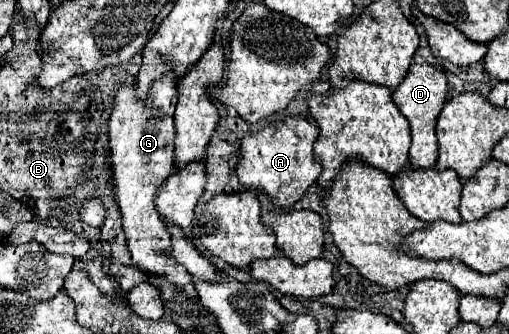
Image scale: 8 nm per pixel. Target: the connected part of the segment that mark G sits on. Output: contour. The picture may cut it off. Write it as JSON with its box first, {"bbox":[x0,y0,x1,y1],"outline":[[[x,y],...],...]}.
{"bbox":[108,73,198,301],"outline":[[[164,73],[150,85],[150,91],[144,99],[136,97],[136,77],[138,75],[128,75],[128,81],[118,89],[114,109],[108,121],[110,159],[114,167],[118,207],[122,213],[122,229],[126,233],[128,251],[134,267],[172,281],[192,301],[198,301],[192,285],[192,275],[178,261],[166,255],[170,253],[172,239],[154,207],[158,189],[166,183],[174,169],[174,109],[178,101],[176,75]]]}

